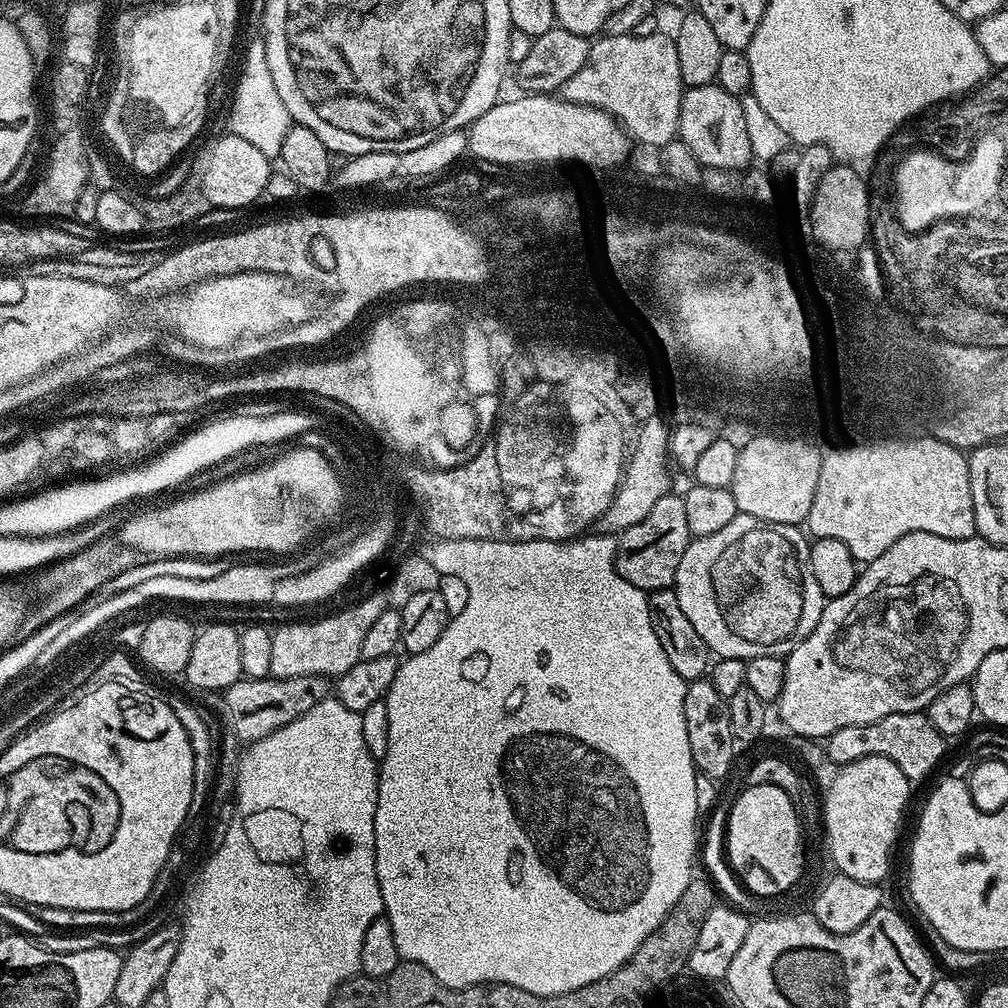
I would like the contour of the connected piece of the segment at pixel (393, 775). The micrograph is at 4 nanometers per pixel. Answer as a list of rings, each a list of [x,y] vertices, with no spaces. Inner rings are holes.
[[[584,534],[570,541],[531,540],[530,542],[510,542],[509,540],[492,539],[429,539],[420,556],[441,574],[462,578],[466,582],[468,597],[462,614],[451,617],[442,630],[442,638],[430,646],[430,650],[413,652],[400,660],[398,674],[394,674],[394,682],[386,697],[388,705],[388,741],[386,754],[378,764],[378,802],[374,810],[374,842],[376,843],[376,873],[378,886],[382,890],[384,903],[383,915],[390,922],[390,930],[394,930],[394,942],[398,946],[401,957],[413,964],[426,966],[430,974],[434,974],[440,982],[448,987],[468,985],[469,981],[498,979],[509,980],[515,984],[523,984],[536,992],[556,992],[560,989],[574,988],[584,981],[593,980],[603,972],[611,972],[620,968],[642,946],[642,942],[664,923],[664,919],[672,913],[672,908],[682,898],[686,886],[694,879],[692,863],[698,860],[698,813],[695,806],[696,763],[690,754],[690,734],[686,734],[686,714],[684,699],[688,684],[670,666],[670,658],[666,658],[666,650],[662,650],[662,642],[658,642],[656,627],[652,621],[652,605],[649,593],[638,586],[626,582],[616,569],[617,537],[612,534]]]

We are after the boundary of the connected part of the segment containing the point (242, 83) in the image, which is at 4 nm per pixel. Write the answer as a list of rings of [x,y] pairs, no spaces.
[[[256,38],[244,56],[244,69],[236,84],[236,97],[232,100],[232,113],[228,116],[228,124],[232,127],[229,128],[231,135],[246,138],[246,142],[252,143],[257,150],[262,150],[262,154],[276,158],[282,150],[284,136],[293,123],[292,115],[286,110],[286,102],[278,98],[274,78],[270,78],[263,39]]]

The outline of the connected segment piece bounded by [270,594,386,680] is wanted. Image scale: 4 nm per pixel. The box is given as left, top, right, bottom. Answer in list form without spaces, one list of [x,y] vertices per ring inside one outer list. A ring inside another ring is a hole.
[[[370,594],[362,602],[341,607],[331,616],[307,624],[282,624],[272,632],[270,673],[277,680],[299,676],[335,678],[360,661],[362,637],[386,607],[383,595]]]

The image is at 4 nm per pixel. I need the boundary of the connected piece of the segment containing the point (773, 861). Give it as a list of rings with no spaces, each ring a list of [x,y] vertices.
[[[781,785],[744,788],[732,800],[726,829],[726,851],[732,871],[753,897],[788,892],[804,872],[804,844],[800,841],[800,820],[796,808]]]

